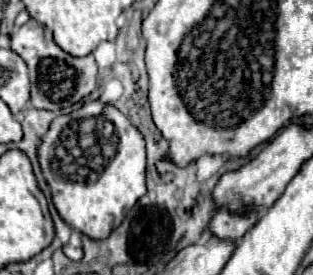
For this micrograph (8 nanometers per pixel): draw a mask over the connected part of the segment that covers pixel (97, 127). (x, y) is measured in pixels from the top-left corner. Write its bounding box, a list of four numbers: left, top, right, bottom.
[39,100,145,240]

